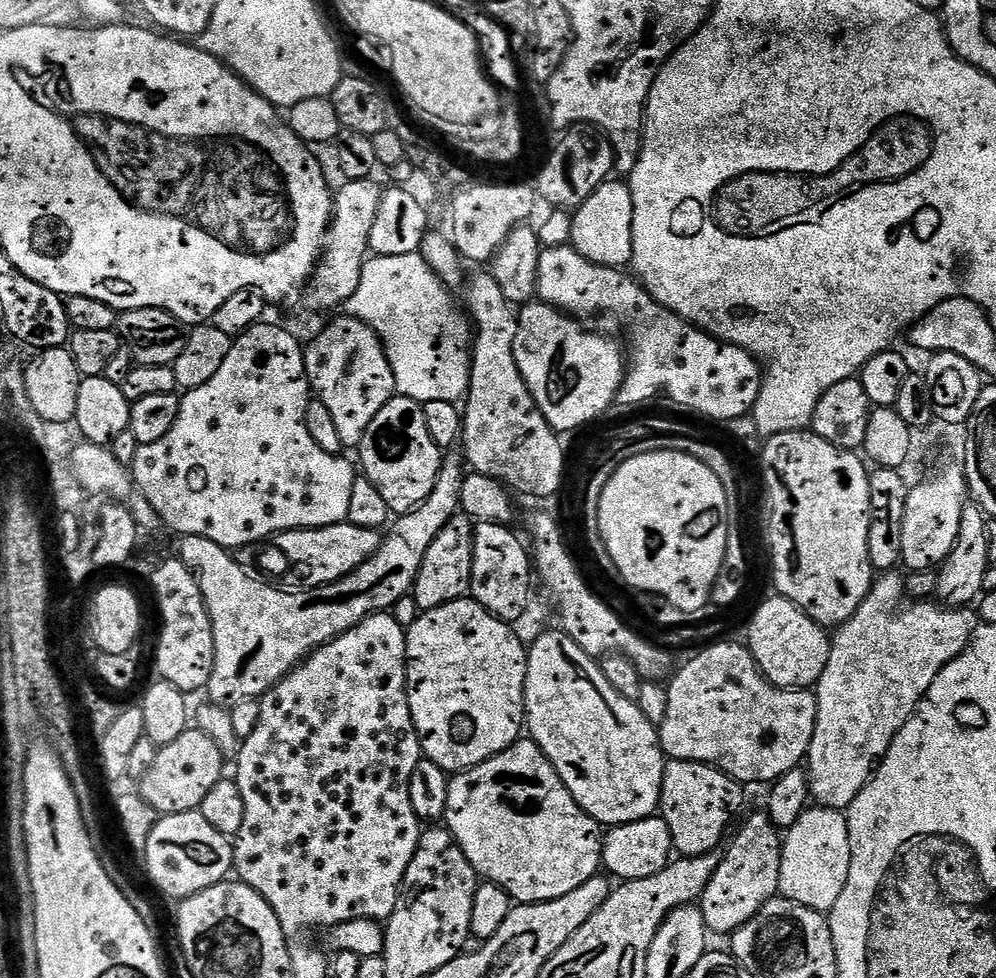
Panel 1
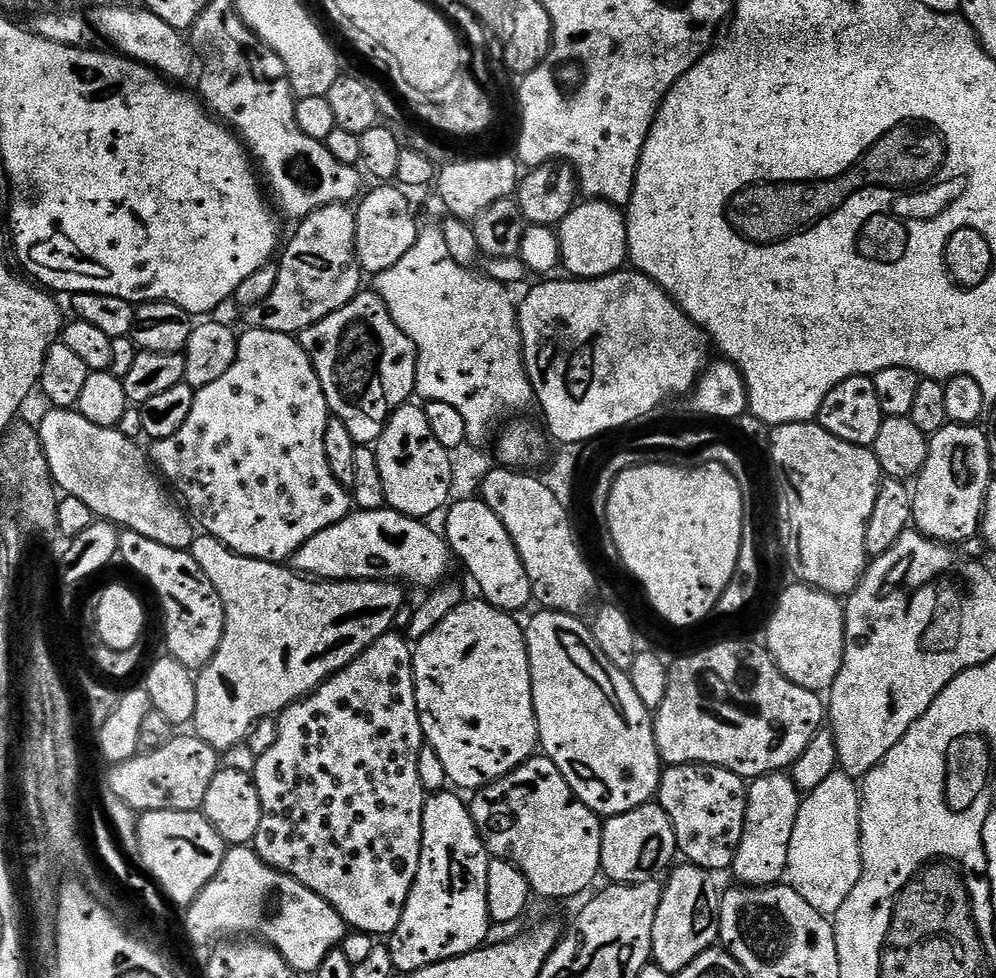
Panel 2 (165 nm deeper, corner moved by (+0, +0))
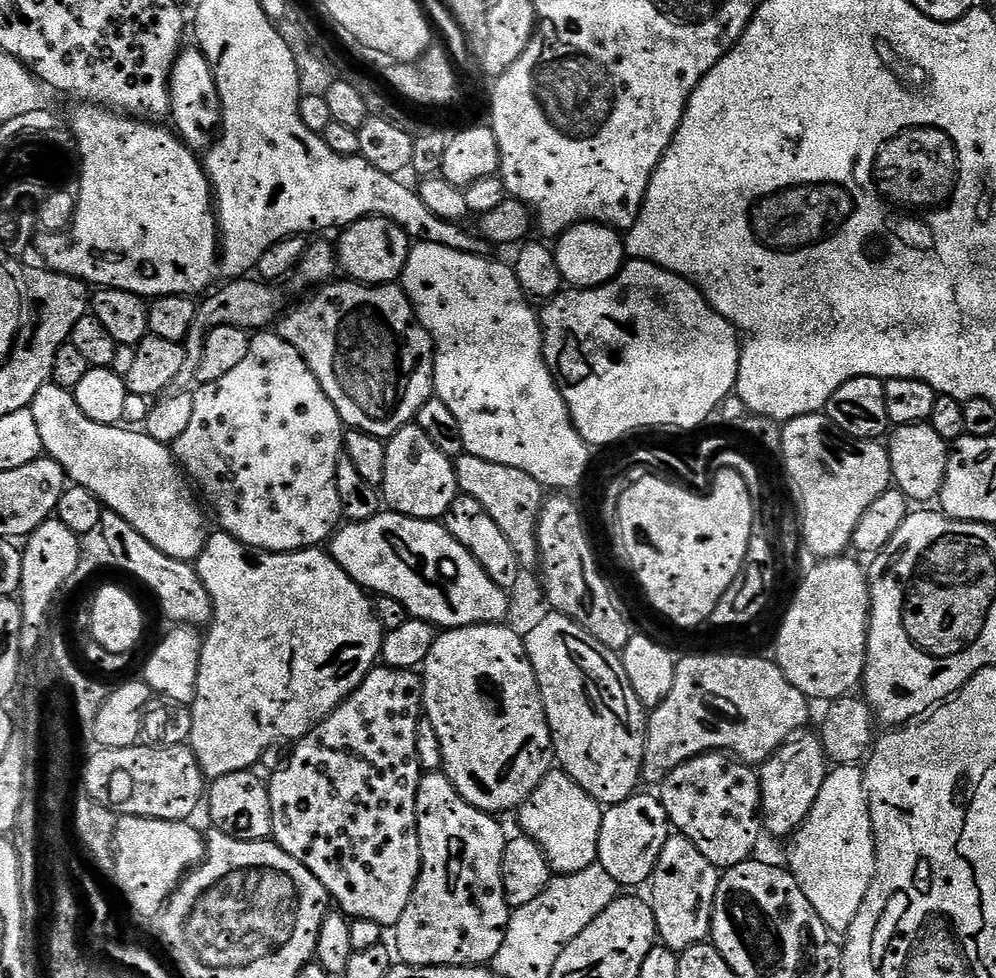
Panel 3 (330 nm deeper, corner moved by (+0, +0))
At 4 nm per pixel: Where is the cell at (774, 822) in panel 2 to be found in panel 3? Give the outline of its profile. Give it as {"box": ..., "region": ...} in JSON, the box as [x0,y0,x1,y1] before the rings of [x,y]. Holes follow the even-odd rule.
{"box":[759,735,830,837],"region":[[[819,735],[803,736],[783,744],[759,769],[762,824],[767,835],[791,837],[800,829],[828,780],[830,761],[823,739]]]}

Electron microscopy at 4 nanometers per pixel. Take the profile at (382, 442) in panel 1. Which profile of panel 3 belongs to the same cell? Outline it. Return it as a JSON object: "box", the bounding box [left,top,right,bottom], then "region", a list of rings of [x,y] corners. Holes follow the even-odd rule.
{"box":[382,422,458,521],"region":[[[415,422],[406,425],[392,436],[386,443],[386,478],[382,485],[382,500],[393,512],[400,512],[410,518],[439,521],[450,510],[458,495],[456,469],[453,461]]]}

